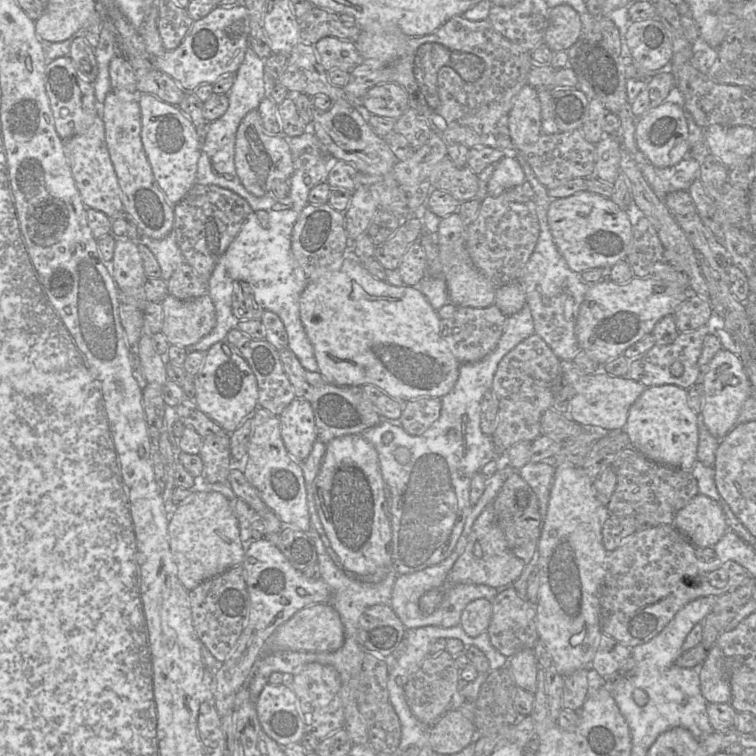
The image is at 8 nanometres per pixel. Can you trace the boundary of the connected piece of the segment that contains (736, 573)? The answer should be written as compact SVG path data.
M673 525L644 527L625 539L605 558L605 577L601 588L600 626L603 633L632 648L650 641L673 619L688 602L702 596L720 596L734 591L752 577L737 562L714 558L701 561L696 557L695 545Z

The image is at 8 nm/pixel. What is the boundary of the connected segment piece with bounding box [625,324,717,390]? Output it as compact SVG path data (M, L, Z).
M705 324L693 331L679 332L676 339L669 345L655 344L643 355L630 360L629 370L625 376L642 383L645 387L673 384L687 390L696 382L700 372L698 359L701 355L703 340L707 334L716 335L716 330Z

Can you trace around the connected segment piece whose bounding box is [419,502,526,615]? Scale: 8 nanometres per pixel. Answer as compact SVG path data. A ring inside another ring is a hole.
M491 502L475 520L465 550L448 573L444 586L424 593L419 599L419 608L425 615L433 613L441 604L445 589L457 584L483 584L497 588L514 583L521 575L525 565L509 549L505 535L496 523Z

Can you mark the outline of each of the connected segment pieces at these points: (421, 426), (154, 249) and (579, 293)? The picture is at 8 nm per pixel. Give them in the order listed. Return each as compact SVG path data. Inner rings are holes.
M418 398L403 403L398 423L412 436L422 435L440 416L440 398Z
M173 230L162 239L153 239L140 234L138 243L146 245L156 257L160 269L161 278L167 282L175 269L185 261L185 258L177 244Z
M514 150L514 157L520 164L535 193L536 213L539 222L539 238L534 251L522 270L520 281L526 293L526 304L534 322L535 333L551 348L561 361L572 361L581 351L575 334L580 305L584 300L589 285L569 268L559 253L548 225L547 212L551 203L548 189L539 182L528 162Z

